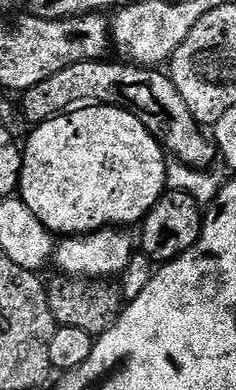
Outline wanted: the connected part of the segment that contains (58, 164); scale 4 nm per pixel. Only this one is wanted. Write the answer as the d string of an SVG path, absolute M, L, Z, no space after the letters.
M94 106L93 108L85 108L84 110L73 110L70 114L59 114L53 120L45 120L38 123L34 127L35 130L27 138L27 146L22 147L23 151L23 167L19 173L19 189L18 197L29 208L29 212L33 212L33 216L37 216L37 220L41 220L41 224L45 224L45 228L51 231L55 236L82 236L84 234L93 234L97 230L105 230L108 228L131 228L131 225L142 223L149 211L159 203L159 199L163 197L167 187L167 166L169 163L168 155L165 153L159 141L148 132L145 124L141 124L141 120L137 120L135 114L130 114L128 110L122 110L116 106Z

